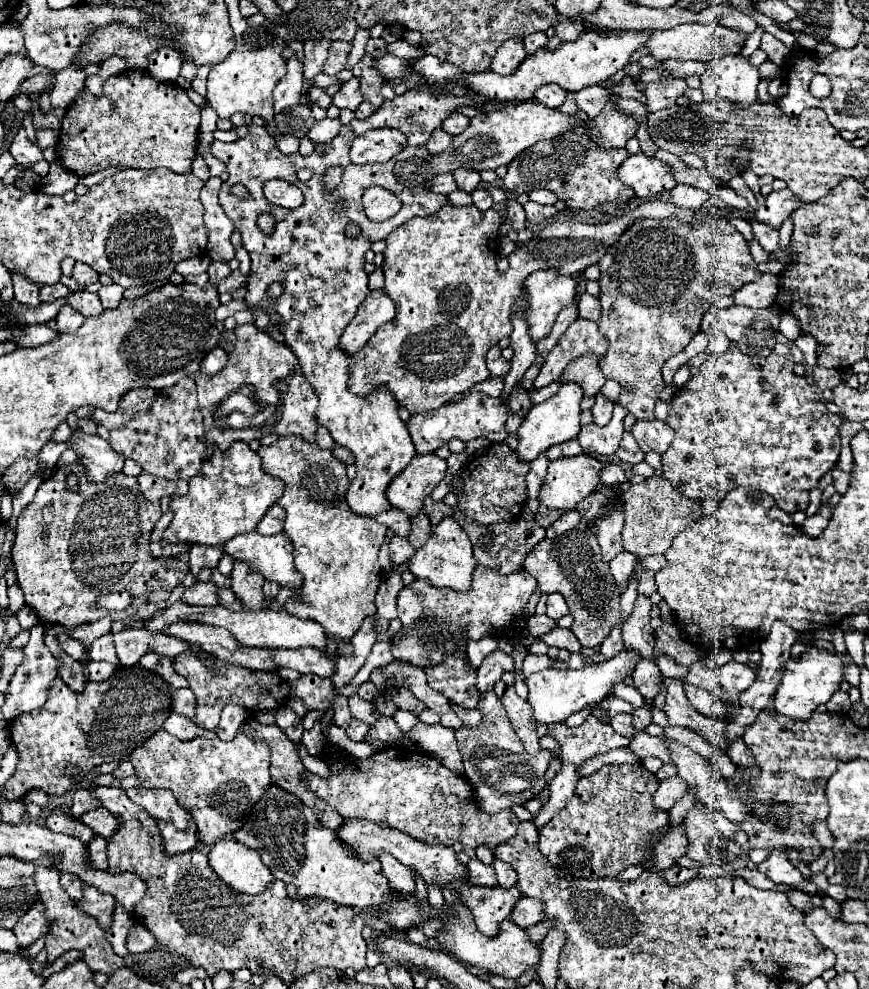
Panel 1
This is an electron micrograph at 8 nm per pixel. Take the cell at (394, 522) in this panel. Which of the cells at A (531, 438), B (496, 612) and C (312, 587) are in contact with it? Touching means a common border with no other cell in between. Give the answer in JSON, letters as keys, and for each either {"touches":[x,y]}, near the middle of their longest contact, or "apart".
{"A":"apart","B":"apart","C":{"touches":[379,522]}}

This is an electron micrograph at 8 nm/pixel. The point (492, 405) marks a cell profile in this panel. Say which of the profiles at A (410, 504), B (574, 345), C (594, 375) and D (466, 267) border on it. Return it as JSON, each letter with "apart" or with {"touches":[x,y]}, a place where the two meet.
{"A":{"touches":[425,453]},"B":"apart","C":"apart","D":{"touches":[430,410]}}

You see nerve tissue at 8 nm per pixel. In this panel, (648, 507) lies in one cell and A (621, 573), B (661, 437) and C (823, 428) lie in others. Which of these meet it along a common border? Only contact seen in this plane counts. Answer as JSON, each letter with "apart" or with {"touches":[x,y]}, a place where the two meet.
{"A":{"touches":[631,553]},"B":"apart","C":{"touches":[680,491]}}

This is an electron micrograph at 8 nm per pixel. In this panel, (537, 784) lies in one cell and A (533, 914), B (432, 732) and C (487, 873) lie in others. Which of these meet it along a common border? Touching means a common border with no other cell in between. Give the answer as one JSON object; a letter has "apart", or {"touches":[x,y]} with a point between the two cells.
{"A":"apart","B":{"touches":[459,752]},"C":"apart"}

